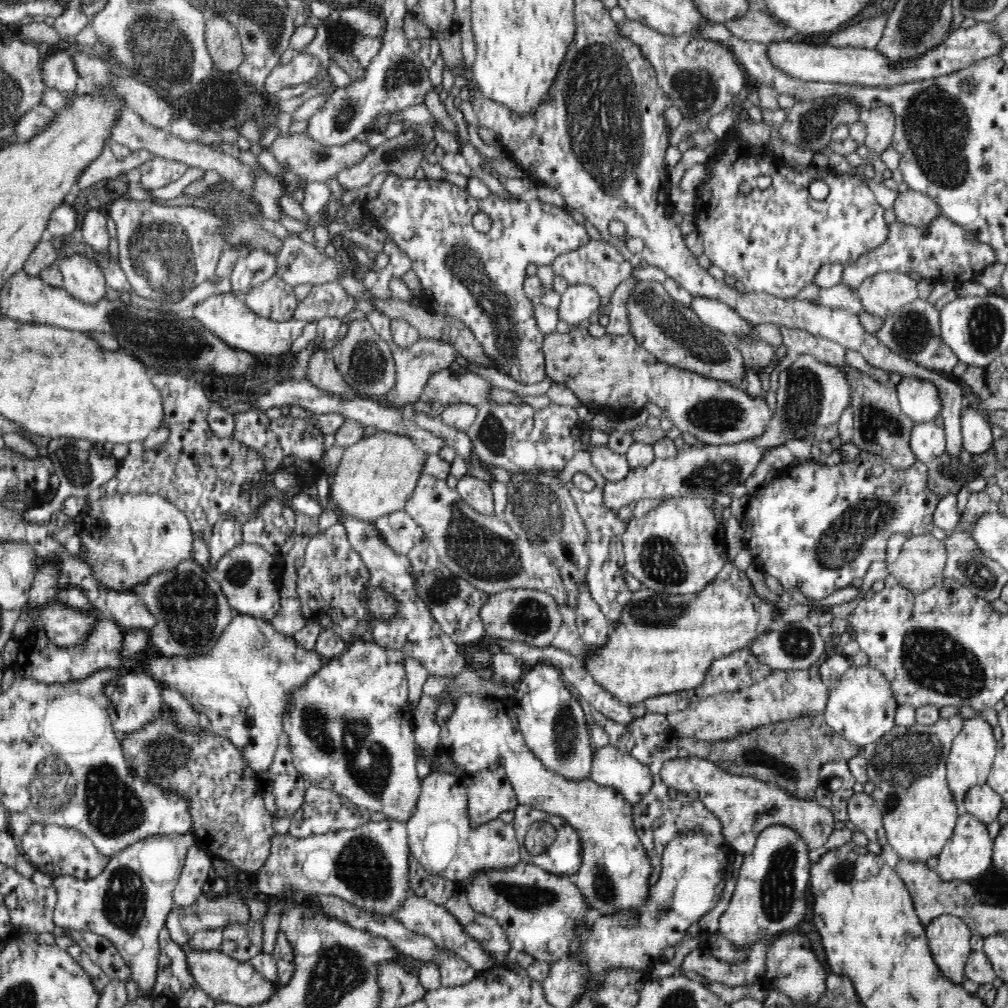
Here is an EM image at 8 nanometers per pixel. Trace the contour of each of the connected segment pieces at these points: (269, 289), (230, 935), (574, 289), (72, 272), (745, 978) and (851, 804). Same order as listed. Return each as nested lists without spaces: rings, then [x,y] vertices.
[[[276,276],[257,284],[242,298],[256,314],[276,321],[289,321],[298,301],[294,287]]]
[[[251,918],[248,924],[230,924],[223,930],[221,951],[241,964],[262,953],[262,946],[263,924]]]
[[[569,285],[561,294],[557,315],[570,326],[578,326],[599,310],[600,295],[590,285]]]
[[[72,254],[58,258],[57,264],[62,273],[63,287],[71,297],[87,305],[97,305],[105,300],[107,282],[103,270],[90,257]]]
[[[754,942],[748,950],[748,961],[739,964],[718,961],[714,956],[696,949],[687,954],[681,968],[682,971],[698,973],[708,981],[726,986],[759,983],[766,971],[767,946],[766,942]]]
[[[854,793],[848,800],[848,818],[856,828],[866,834],[868,840],[880,845],[888,843],[883,825],[883,816],[870,794]]]

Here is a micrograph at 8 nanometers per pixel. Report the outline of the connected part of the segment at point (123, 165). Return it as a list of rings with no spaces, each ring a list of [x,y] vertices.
[[[111,138],[106,140],[106,144],[102,148],[102,154],[94,162],[90,162],[84,168],[84,172],[80,174],[80,178],[76,182],[79,190],[88,188],[92,184],[100,182],[100,180],[114,179],[118,175],[123,175],[127,170],[132,170],[134,167],[138,168],[144,162],[147,162],[148,159],[154,157],[154,154],[147,150],[138,150],[131,151],[123,159],[118,159],[109,146],[110,140]]]

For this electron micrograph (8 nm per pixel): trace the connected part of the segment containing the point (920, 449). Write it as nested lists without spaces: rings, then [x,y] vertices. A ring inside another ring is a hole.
[[[935,422],[914,423],[910,434],[910,449],[917,461],[926,464],[946,451],[945,431]]]

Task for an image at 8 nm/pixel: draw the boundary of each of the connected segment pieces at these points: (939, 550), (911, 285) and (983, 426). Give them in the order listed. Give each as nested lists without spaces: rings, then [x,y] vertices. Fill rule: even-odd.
[[[926,533],[905,540],[896,562],[890,566],[890,573],[900,586],[921,593],[933,587],[941,579],[946,567],[947,551],[944,540],[938,540],[933,535]]]
[[[878,273],[862,281],[858,288],[864,310],[882,319],[919,298],[918,283],[907,273]]]
[[[968,408],[962,412],[963,447],[970,455],[980,456],[990,450],[993,443],[993,432],[988,418]]]

